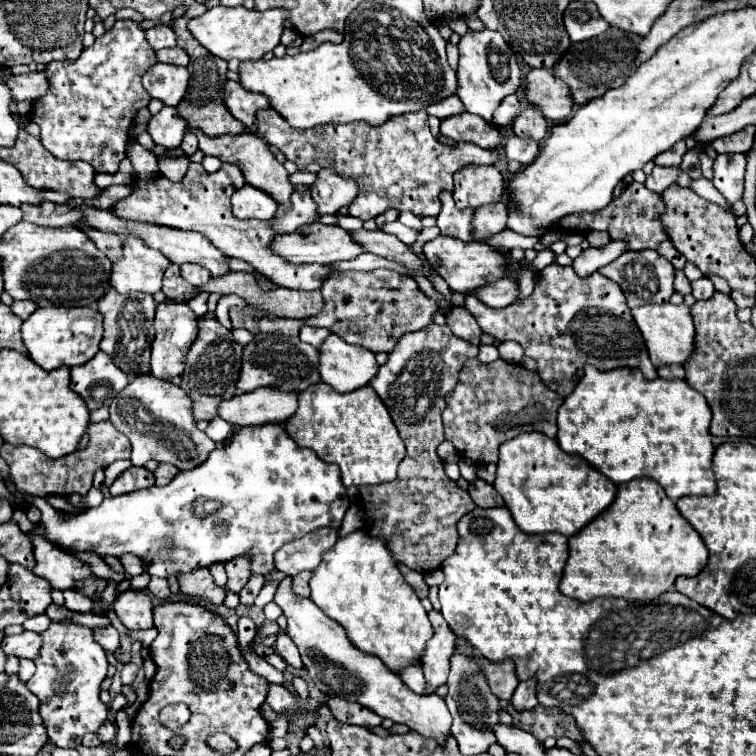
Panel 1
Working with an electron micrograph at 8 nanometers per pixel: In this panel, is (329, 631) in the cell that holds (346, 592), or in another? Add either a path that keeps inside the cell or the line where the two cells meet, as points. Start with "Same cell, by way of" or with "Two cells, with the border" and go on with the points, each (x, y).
Two cells, with the border (310, 597), (329, 618), (332, 618), (335, 622), (338, 622), (338, 625), (345, 628), (349, 640), (359, 650), (379, 658), (390, 671), (397, 674)

